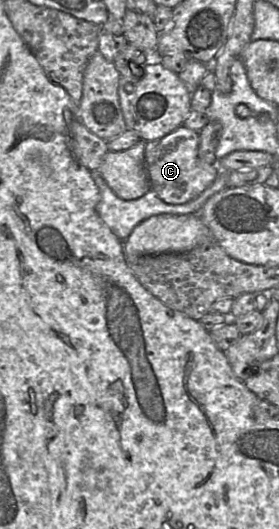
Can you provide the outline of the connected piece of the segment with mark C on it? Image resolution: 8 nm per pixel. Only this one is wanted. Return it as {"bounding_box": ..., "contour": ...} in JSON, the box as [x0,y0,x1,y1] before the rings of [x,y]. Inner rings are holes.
{"bounding_box":[145,126,219,204],"contour":[[[179,126],[159,140],[146,141],[145,166],[150,187],[168,204],[189,202],[207,189],[217,178],[219,167],[198,157],[199,132]]]}

